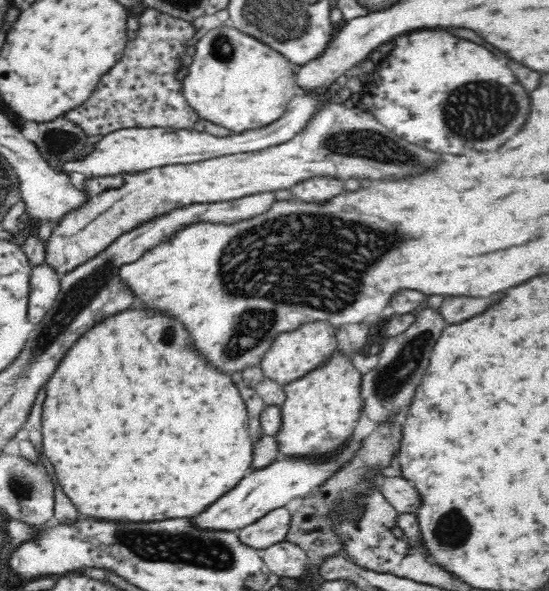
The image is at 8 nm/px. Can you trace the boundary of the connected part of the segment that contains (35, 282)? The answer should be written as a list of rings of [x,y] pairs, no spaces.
[[[45,264],[32,268],[28,296],[28,322],[31,322],[31,325],[41,324],[51,309],[60,291],[59,277]]]

